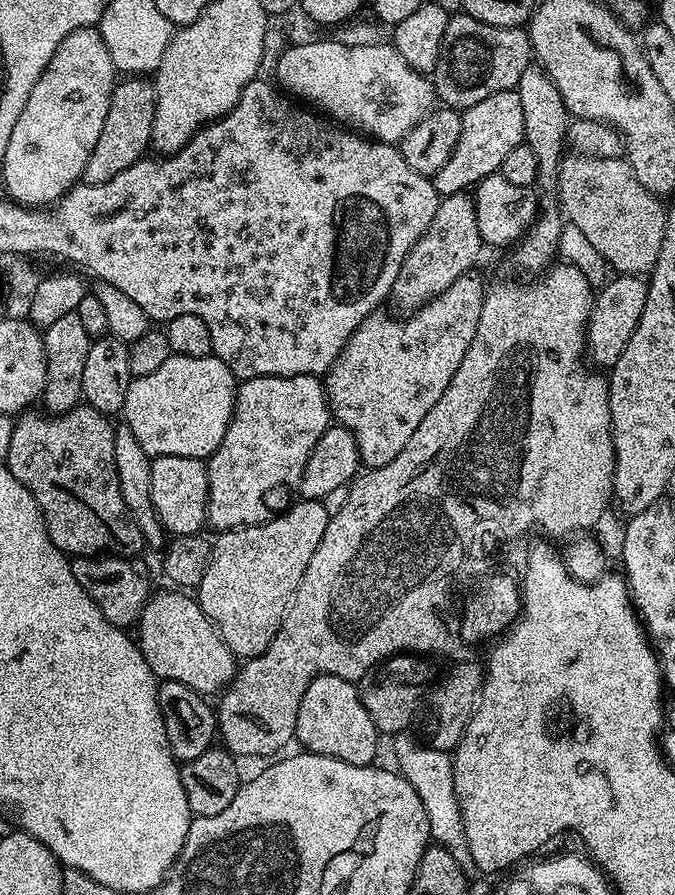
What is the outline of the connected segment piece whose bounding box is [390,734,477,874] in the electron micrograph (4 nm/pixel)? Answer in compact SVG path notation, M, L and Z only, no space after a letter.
M411 734L393 735L392 752L396 755L395 767L401 776L414 786L418 798L422 798L422 806L426 809L426 818L430 822L430 837L439 847L448 848L454 854L454 862L465 874L477 871L474 858L470 854L470 846L466 842L466 830L462 822L462 814L458 806L458 798L454 794L454 774L452 773L451 755L443 748L434 748L427 743L419 744Z

